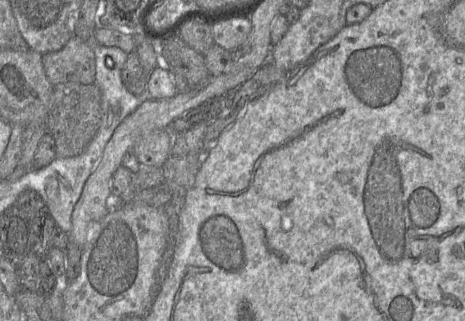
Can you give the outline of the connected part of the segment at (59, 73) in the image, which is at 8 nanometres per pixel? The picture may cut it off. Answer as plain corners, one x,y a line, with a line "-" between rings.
73,36
62,49
44,53
42,63
52,85
68,82
87,85
95,82
93,42

